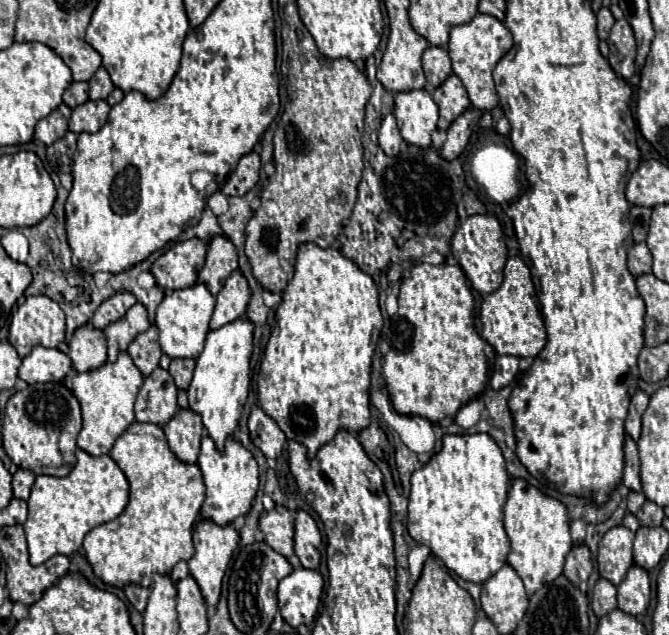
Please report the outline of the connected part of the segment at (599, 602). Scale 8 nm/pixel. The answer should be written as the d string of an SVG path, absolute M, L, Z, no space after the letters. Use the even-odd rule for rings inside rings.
M599 579L591 595L592 610L597 617L603 617L605 613L609 613L609 609L615 607L617 607L617 587L607 579Z

